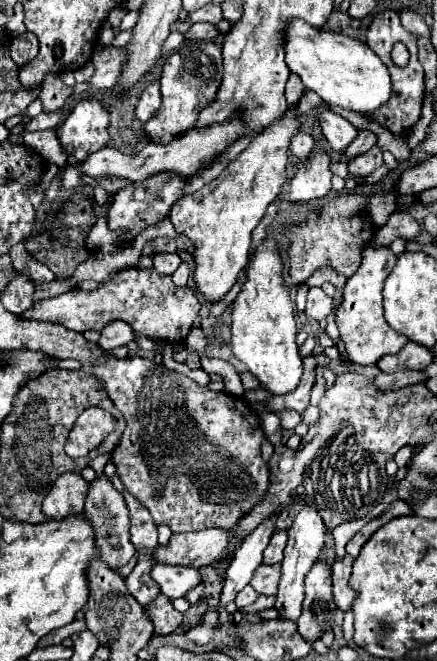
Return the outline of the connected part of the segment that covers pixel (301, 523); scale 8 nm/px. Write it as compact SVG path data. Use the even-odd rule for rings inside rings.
M304 506L296 514L292 526L288 528L288 542L286 542L284 560L282 560L282 578L280 578L280 588L276 594L276 610L282 620L300 618L302 600L304 600L304 578L310 572L310 568L316 564L320 552L324 550L324 534L326 534L326 526L318 510L312 506Z

